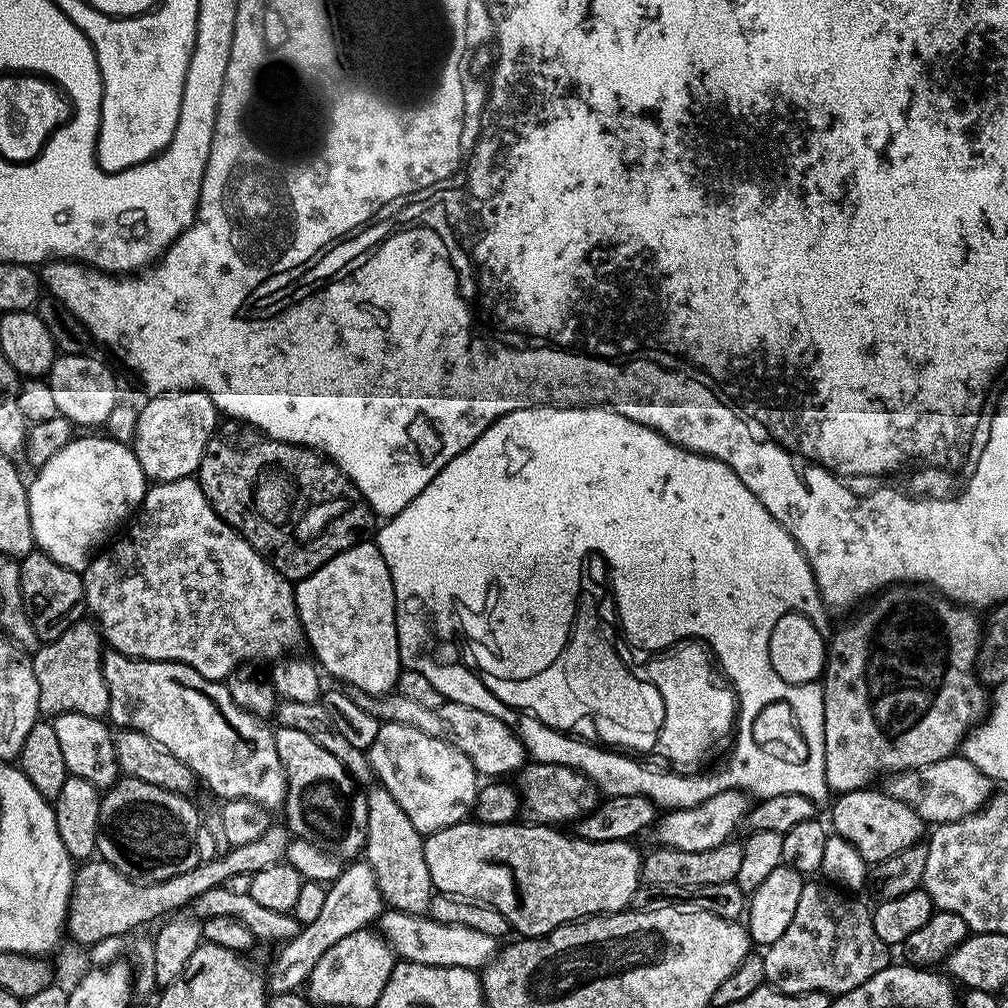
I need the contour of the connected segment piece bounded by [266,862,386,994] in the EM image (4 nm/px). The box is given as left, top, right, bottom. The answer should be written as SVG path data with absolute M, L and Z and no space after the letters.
M352 862L341 867L340 877L327 885L327 889L326 902L318 918L303 925L300 933L281 947L284 949L277 954L272 969L266 972L266 988L269 993L303 989L314 966L318 966L318 958L322 958L322 954L326 954L326 950L330 950L334 942L342 942L342 938L350 938L350 934L365 931L370 925L379 921L381 912L385 911L386 905L378 890L374 870L366 862Z

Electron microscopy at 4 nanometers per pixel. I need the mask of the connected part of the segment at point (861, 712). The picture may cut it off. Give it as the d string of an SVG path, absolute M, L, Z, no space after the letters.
M898 584L885 588L873 595L859 609L857 616L852 616L836 633L831 633L828 641L828 660L824 663L822 687L824 690L824 777L833 793L853 792L859 788L869 787L875 776L883 772L895 774L909 772L922 766L930 766L930 762L938 762L947 756L957 755L963 745L964 737L970 729L979 724L990 704L989 693L979 676L976 675L976 658L980 655L982 639L982 620L979 620L973 609L965 608L946 599L939 592L919 584Z

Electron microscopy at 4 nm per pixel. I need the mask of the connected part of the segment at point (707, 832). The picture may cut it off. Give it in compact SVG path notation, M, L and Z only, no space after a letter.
M739 788L724 790L722 794L716 794L714 798L708 798L693 808L673 807L657 819L654 825L655 843L661 848L674 850L714 850L714 846L722 846L737 835L736 827L739 829L743 825L749 809L749 793L741 792Z

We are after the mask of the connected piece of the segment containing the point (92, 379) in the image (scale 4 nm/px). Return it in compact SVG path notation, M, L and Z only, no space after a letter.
M92 354L57 355L52 369L46 373L46 381L54 394L59 415L65 416L74 426L81 424L84 427L81 429L96 430L99 424L100 427L107 425L110 414L118 407L116 380L111 370L102 361L95 360Z

